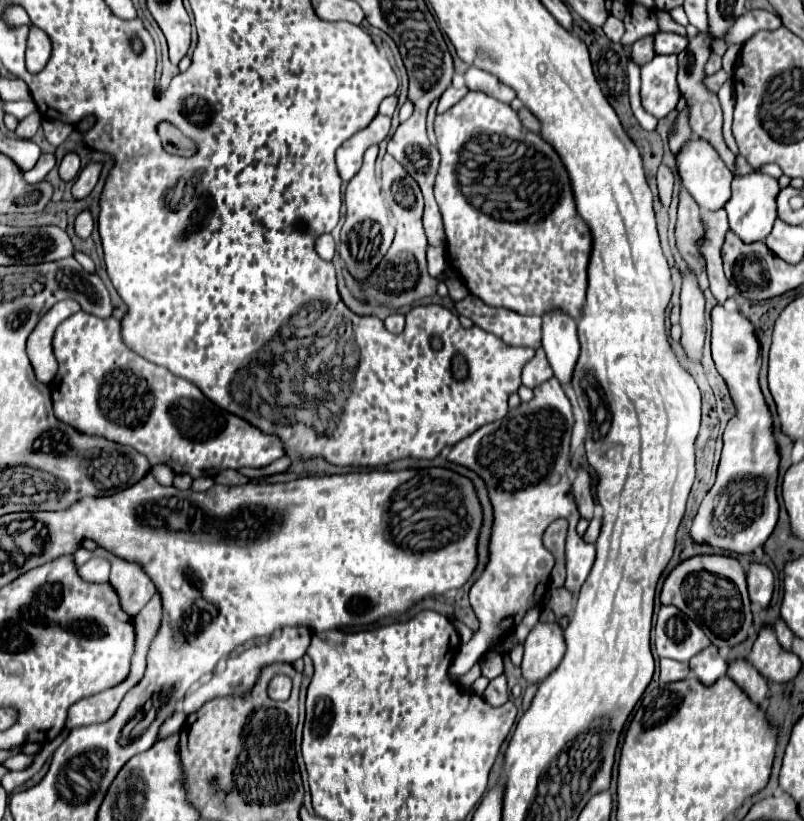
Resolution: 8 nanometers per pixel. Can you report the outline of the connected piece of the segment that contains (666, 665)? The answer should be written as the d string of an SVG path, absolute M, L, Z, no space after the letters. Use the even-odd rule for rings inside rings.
M661 659L661 683L673 683L673 681L681 681L689 675L689 665L687 663L679 663L673 659Z

